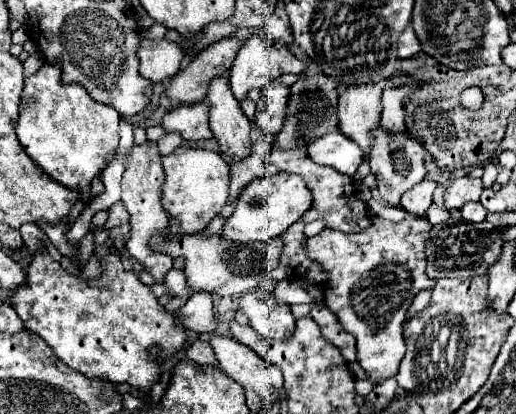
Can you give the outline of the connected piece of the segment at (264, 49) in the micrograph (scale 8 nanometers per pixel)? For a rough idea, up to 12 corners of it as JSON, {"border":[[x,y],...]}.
{"border":[[253,35],[229,71],[229,89],[243,101],[285,73],[299,75],[307,59],[275,51]]}

